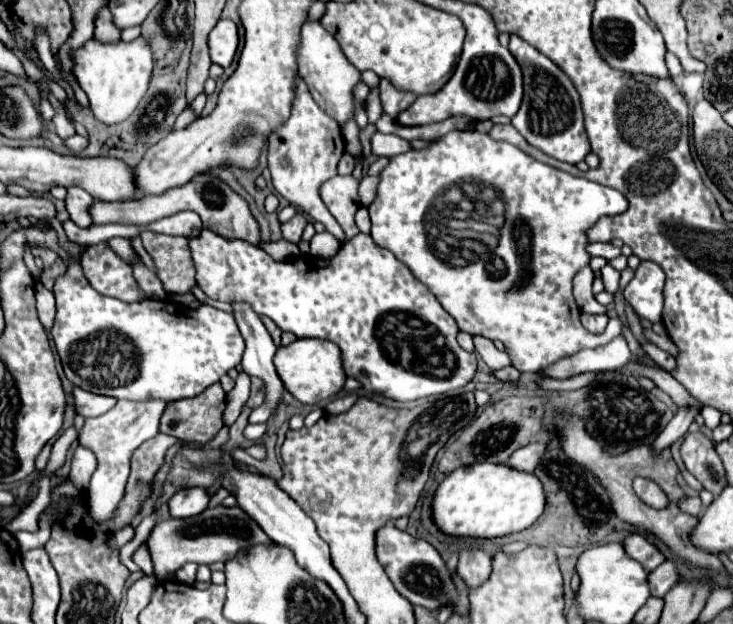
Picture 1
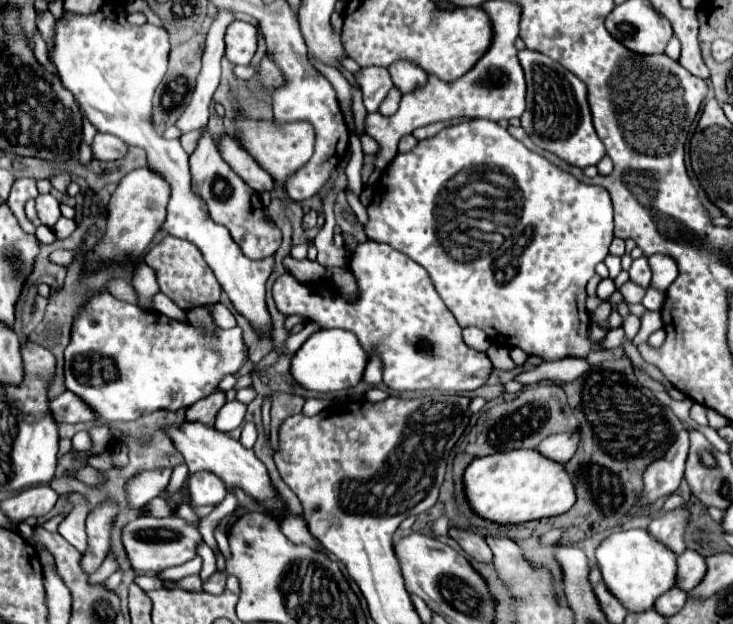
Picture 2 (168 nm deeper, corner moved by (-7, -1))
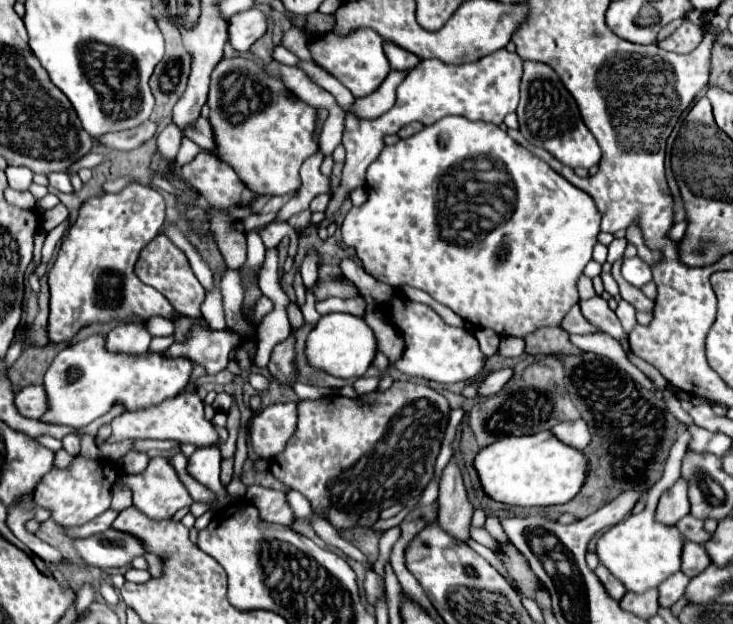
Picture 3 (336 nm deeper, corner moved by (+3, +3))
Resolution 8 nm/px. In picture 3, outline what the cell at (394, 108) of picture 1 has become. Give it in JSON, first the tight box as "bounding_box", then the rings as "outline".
{"bounding_box":[383,43,419,71],"outline":[[[383,43],[383,51],[385,51],[385,55],[389,59],[389,65],[391,65],[393,71],[411,71],[419,63],[417,55],[409,53],[409,51],[401,49],[401,47],[397,47],[395,43]]]}

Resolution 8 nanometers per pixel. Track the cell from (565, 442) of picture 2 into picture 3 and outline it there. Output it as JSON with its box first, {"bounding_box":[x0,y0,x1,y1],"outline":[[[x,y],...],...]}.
{"bounding_box":[553,419,589,451],"outline":[[[583,419],[559,423],[557,427],[553,427],[553,435],[557,439],[561,439],[561,443],[565,443],[569,447],[577,447],[579,451],[589,445],[589,429]]]}

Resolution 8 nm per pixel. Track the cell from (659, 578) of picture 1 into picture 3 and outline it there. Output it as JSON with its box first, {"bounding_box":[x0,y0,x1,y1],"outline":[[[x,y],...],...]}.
{"bounding_box":[681,541,709,577],"outline":[[[685,541],[685,553],[681,553],[681,571],[689,577],[695,577],[707,567],[709,567],[709,555],[705,547],[693,541]]]}

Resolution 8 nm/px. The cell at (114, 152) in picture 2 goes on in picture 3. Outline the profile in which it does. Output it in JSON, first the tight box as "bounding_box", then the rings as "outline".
{"bounding_box":[97,121,157,151],"outline":[[[145,121],[143,125],[139,125],[131,131],[105,133],[105,135],[97,137],[97,143],[101,143],[107,149],[115,149],[115,151],[131,151],[131,149],[143,145],[145,141],[153,139],[155,131],[157,131],[157,125],[153,121]]]}

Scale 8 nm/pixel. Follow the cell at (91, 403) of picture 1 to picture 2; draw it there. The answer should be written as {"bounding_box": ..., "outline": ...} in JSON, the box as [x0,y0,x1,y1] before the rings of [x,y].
{"bounding_box":[49,391,95,423],"outline":[[[63,391],[55,399],[49,401],[49,413],[57,423],[79,423],[79,421],[95,421],[95,415],[87,411],[87,405],[81,399],[75,399],[69,391]]]}

